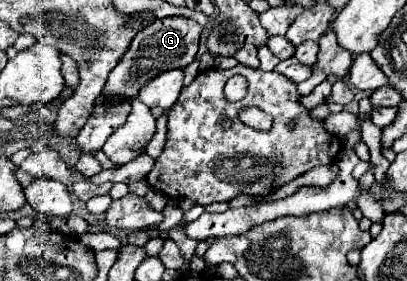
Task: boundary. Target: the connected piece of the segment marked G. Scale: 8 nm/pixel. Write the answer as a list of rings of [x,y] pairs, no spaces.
[[[185,17],[157,19],[145,29],[141,29],[133,39],[131,47],[127,49],[127,53],[121,57],[119,65],[109,73],[107,85],[103,87],[103,93],[97,101],[115,101],[115,97],[135,99],[139,95],[139,89],[145,85],[145,81],[155,79],[163,71],[187,67],[195,59],[201,31],[203,27],[199,23]]]

